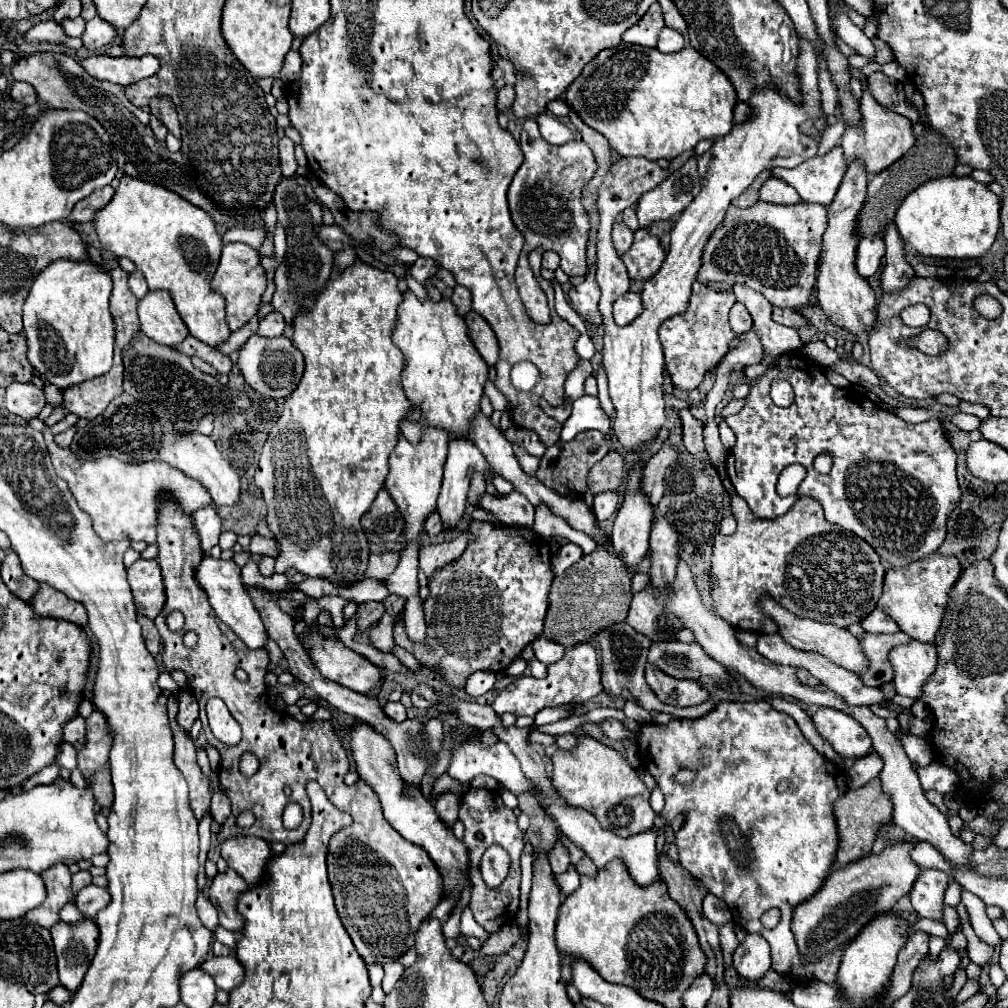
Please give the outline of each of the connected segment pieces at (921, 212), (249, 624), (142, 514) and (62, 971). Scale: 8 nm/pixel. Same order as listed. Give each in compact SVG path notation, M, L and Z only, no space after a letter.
M944 176L920 184L900 204L894 224L920 256L980 258L990 250L1000 230L1000 200L994 192L970 176Z
M206 556L202 560L202 564L196 570L196 578L200 582L200 586L204 588L204 592L208 594L208 600L216 612L216 616L232 628L232 632L250 648L250 650L258 650L258 648L266 648L266 628L260 620L260 614L256 612L256 608L252 608L252 600L248 600L248 596L244 596L244 584L240 578L240 566L234 560L214 560L210 556Z
M50 427L43 431L48 454L52 458L56 474L66 480L70 492L84 512L94 520L96 534L104 540L144 540L146 544L156 542L156 516L158 516L158 494L168 490L186 514L194 514L198 508L212 504L212 498L196 480L182 476L178 468L164 464L162 460L152 460L144 464L128 464L112 456L100 460L78 460L72 458L70 448L60 448L54 444Z
M82 920L76 924L60 922L50 932L58 956L60 982L70 992L76 992L94 958L100 930L94 920Z

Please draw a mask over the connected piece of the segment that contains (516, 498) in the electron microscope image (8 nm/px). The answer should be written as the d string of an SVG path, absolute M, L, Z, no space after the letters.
M516 490L510 492L508 496L504 496L502 500L498 500L486 492L478 498L476 508L492 514L498 522L502 522L502 524L506 522L508 526L532 528L532 524L534 524L534 506L528 502L526 496L522 496Z

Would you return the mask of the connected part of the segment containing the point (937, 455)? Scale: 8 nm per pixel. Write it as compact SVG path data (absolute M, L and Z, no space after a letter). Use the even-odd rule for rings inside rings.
M772 364L758 382L746 378L746 382L752 386L746 398L748 402L740 414L728 416L728 426L736 434L736 446L728 454L728 476L734 480L736 492L748 502L754 516L778 518L786 514L798 498L808 496L822 504L824 516L830 524L858 534L884 562L894 568L904 568L912 562L924 560L932 552L938 552L946 538L946 520L962 498L956 480L956 454L946 440L938 418L922 424L904 422L902 418L878 408L874 402L852 388L834 388L820 368L788 372L786 380L792 384L796 398L790 408L778 408L770 398L770 384L776 378L782 378L782 372L776 368L776 364ZM820 454L832 456L830 474L820 474L814 470L814 458ZM790 464L802 464L808 470L808 476L800 484L796 496L782 498L776 492L776 480Z

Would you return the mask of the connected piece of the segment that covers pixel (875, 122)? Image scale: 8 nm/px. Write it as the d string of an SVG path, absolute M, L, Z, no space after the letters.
M850 68L850 76L852 76L852 78L860 78L860 82L862 82L864 94L862 94L860 104L858 104L858 106L860 106L858 112L860 112L862 120L860 120L858 126L852 126L852 124L846 126L840 146L844 148L846 162L850 162L850 160L860 160L860 162L864 162L868 174L876 174L876 172L882 172L884 168L888 168L888 164L896 162L900 156L904 156L904 152L908 152L908 148L912 148L912 144L916 142L916 138L914 138L914 134L912 134L912 122L910 122L908 118L904 118L904 116L900 116L900 114L894 114L894 112L890 112L888 108L880 106L880 104L872 98L872 94L868 92L866 76L864 76L860 70Z

